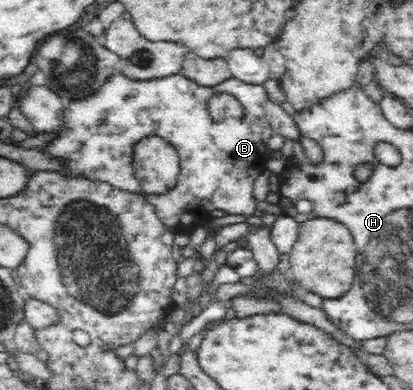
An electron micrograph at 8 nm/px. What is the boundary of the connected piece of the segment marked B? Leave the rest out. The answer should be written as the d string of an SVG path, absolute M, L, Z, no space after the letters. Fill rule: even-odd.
M117 70L115 75L110 75L105 83L97 89L93 94L82 98L82 99L73 99L72 101L65 101L62 99L63 106L60 109L60 125L57 126L53 130L45 130L45 135L49 135L49 139L45 139L45 145L41 145L41 147L36 147L35 150L38 150L39 153L46 155L50 159L54 159L56 163L58 163L58 168L56 169L56 173L60 175L63 179L68 178L81 178L86 179L87 181L97 181L107 183L120 189L121 191L126 191L127 193L136 195L141 199L144 199L149 205L154 207L155 213L157 217L161 220L161 223L165 225L165 227L169 228L169 231L173 232L175 235L177 234L187 234L189 236L193 235L197 230L200 229L200 226L203 226L205 222L210 220L211 213L215 211L215 209L221 209L229 214L245 214L251 215L256 210L256 201L253 197L253 187L255 187L255 180L264 170L267 169L267 163L269 163L269 139L273 137L274 131L273 126L269 123L269 120L266 118L265 112L263 111L263 102L268 98L267 91L265 91L265 87L263 85L254 85L253 83L244 83L241 79L236 79L235 77L231 77L218 85L213 87L205 87L203 85L197 84L195 81L188 79L187 76L183 75L183 73L177 73L173 75L161 76L157 79L133 79L123 72ZM213 93L229 93L237 99L241 100L241 103L245 105L247 108L247 119L243 121L243 123L239 123L238 121L223 121L223 123L215 123L211 116L207 111L207 102L209 97L213 95ZM145 136L159 136L169 140L175 149L178 151L180 157L180 166L181 166L181 177L179 177L179 183L177 183L177 187L171 193L167 193L167 195L157 195L153 196L151 194L147 194L145 190L139 185L139 182L136 181L133 175L133 170L131 167L132 160L132 149L133 146Z

